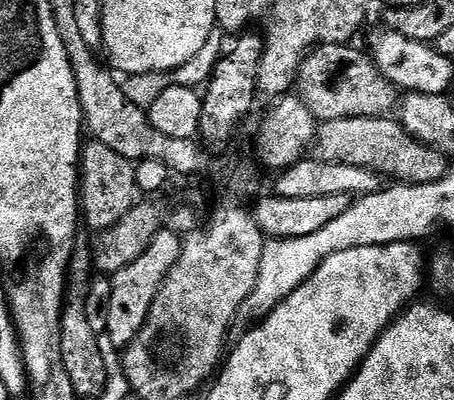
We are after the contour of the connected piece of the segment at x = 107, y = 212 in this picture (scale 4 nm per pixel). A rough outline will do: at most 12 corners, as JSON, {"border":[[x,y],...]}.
{"border":[[94,140],[81,147],[79,214],[110,230],[143,195],[136,165]]}

